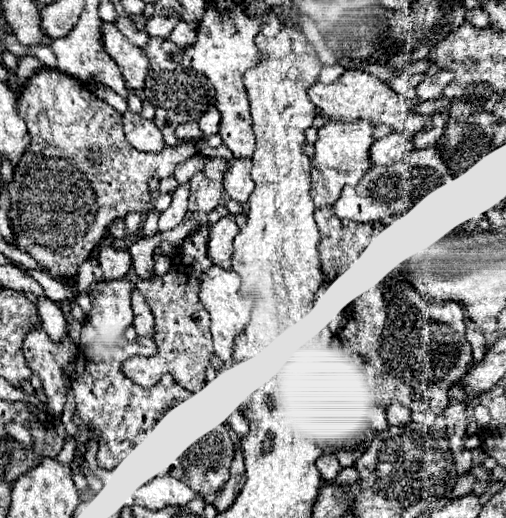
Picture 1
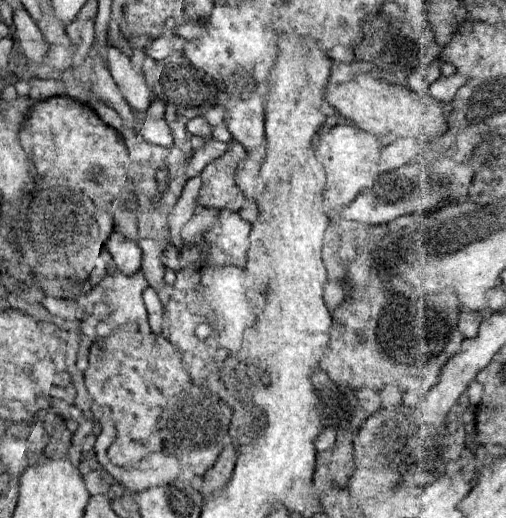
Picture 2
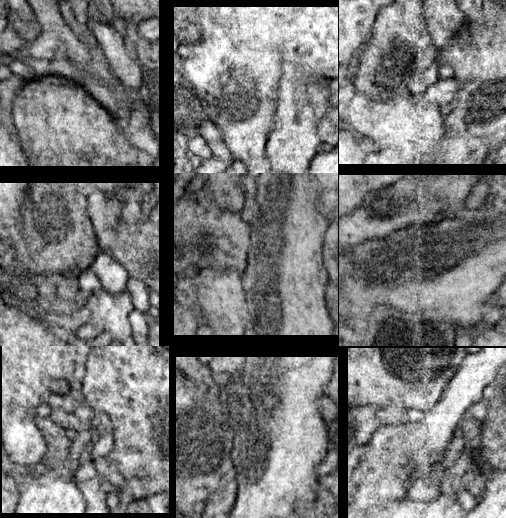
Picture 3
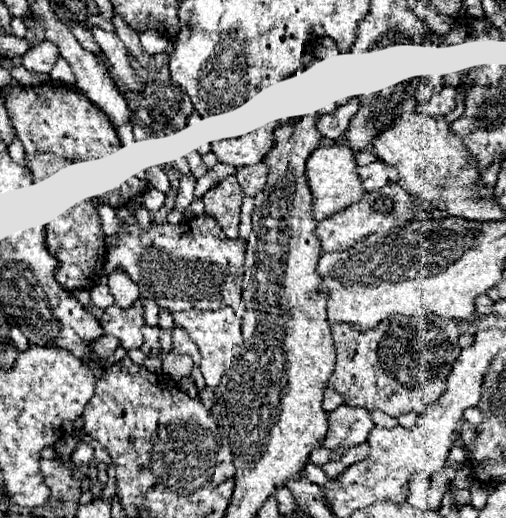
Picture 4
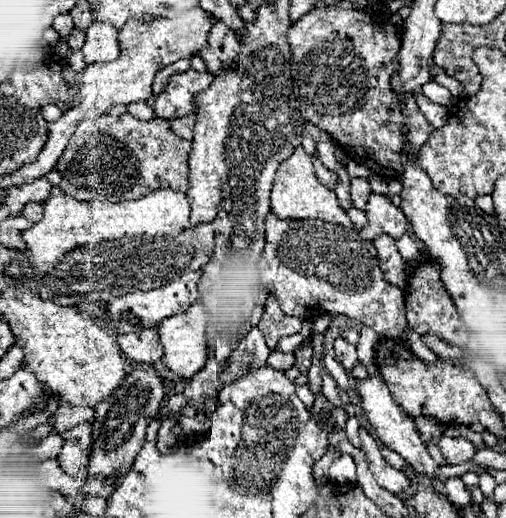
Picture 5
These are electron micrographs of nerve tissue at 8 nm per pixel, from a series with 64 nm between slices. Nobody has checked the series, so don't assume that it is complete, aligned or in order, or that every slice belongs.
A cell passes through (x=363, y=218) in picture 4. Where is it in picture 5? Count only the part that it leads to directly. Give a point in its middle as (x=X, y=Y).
(x=143, y=309)

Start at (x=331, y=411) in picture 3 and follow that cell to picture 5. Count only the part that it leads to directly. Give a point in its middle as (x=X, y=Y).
(x=182, y=125)

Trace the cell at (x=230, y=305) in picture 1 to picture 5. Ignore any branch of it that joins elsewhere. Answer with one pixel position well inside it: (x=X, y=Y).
(x=295, y=193)

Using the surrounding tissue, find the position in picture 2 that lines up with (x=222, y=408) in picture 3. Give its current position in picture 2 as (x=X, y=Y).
(x=220, y=384)

